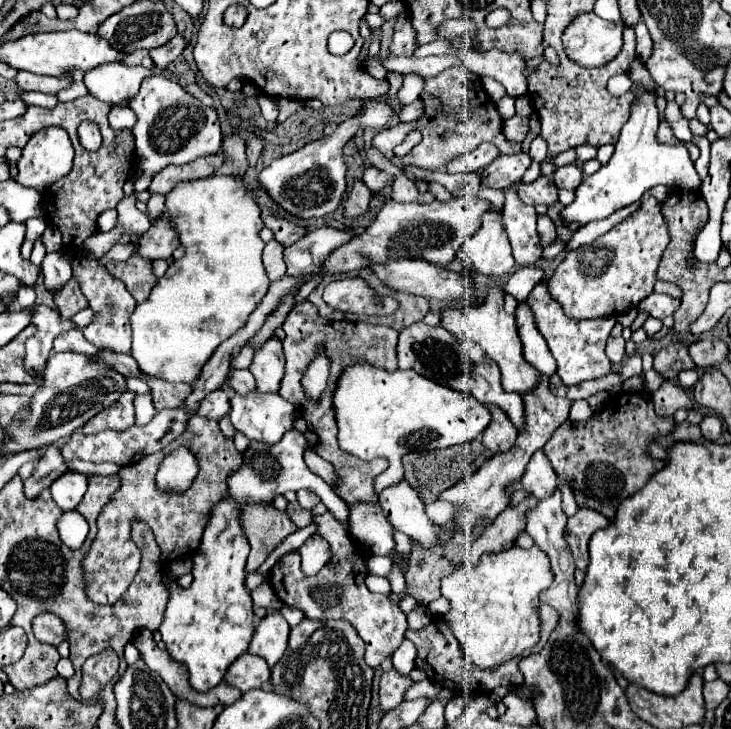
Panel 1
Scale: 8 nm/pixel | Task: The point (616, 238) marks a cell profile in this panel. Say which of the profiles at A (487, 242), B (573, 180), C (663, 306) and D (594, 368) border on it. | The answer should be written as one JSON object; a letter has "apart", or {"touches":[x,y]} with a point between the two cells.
{"A":"apart","B":"apart","C":{"touches":[644,298]},"D":{"touches":[570,316]}}

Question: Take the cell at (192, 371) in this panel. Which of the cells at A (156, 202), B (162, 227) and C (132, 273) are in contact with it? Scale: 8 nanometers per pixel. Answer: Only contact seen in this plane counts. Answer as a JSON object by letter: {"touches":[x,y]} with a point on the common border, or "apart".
{"A":{"touches":[164,204]},"B":{"touches":[174,226]},"C":{"touches":[149,292]}}

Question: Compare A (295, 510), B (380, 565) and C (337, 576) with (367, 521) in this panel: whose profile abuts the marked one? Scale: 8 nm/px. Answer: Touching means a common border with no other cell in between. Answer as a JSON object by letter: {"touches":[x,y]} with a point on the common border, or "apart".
{"A":"apart","B":{"touches":[382,555]},"C":{"touches":[356,541]}}

